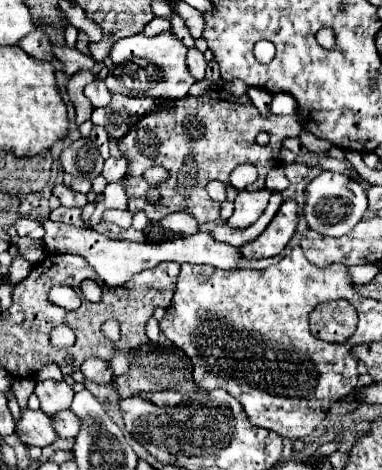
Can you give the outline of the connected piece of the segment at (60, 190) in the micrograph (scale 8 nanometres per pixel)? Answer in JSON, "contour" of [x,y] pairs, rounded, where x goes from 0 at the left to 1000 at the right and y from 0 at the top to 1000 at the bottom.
{"contour":[[[149,391],[139,400],[139,417],[149,417],[170,443],[212,443],[228,434],[223,413],[207,413],[207,409],[175,400],[170,391]]]}

